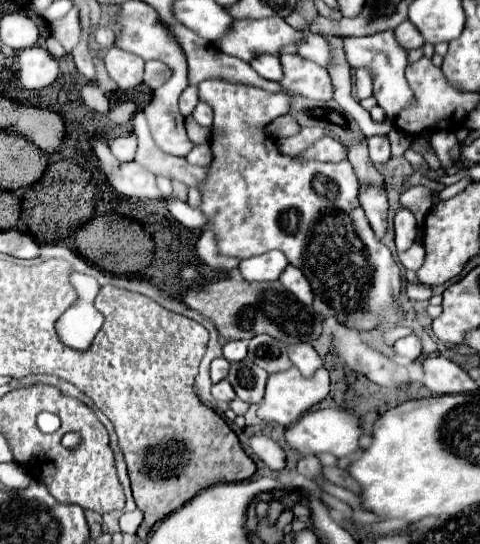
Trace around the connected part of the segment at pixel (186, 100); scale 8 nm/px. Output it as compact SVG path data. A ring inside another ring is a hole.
M186 87L184 93L180 95L180 113L182 113L184 117L192 115L192 111L194 111L194 107L196 107L196 103L198 103L196 93L198 93L196 87Z

